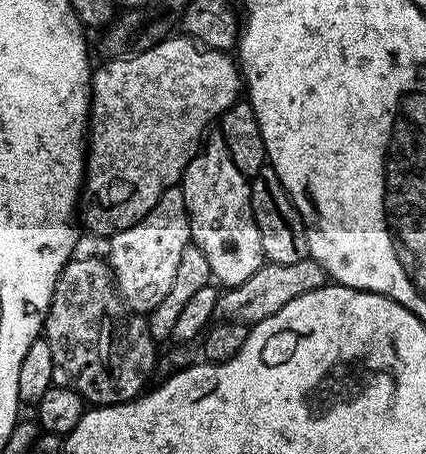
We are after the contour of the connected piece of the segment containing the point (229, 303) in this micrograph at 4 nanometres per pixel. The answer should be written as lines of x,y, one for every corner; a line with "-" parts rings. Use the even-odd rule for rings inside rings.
311,257
297,260
297,264
277,264
267,262
245,284
224,289
217,300
215,318
219,322
242,322
254,324
281,312
289,300
297,300
297,296
305,296
305,292
313,292
317,288
328,285
329,279
321,264

